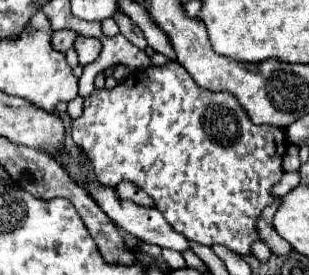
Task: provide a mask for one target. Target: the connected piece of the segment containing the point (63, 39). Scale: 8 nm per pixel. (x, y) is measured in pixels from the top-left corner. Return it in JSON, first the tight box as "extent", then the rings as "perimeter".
{"extent":[51,29,79,51],"perimeter":[[[59,29],[53,33],[53,39],[51,39],[51,45],[57,49],[57,51],[67,51],[73,47],[75,39],[79,37],[77,31],[73,29]]]}

